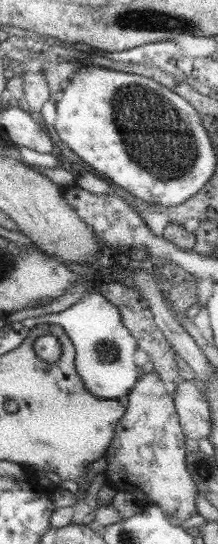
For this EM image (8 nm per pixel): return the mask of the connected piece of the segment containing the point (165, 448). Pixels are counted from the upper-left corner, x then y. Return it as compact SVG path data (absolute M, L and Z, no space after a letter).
M141 373L137 385L124 398L126 413L118 423L117 434L107 451L109 464L106 484L131 493L138 507L156 506L168 517L185 521L198 515L196 484L187 471L185 435L174 403L163 384L153 373Z

